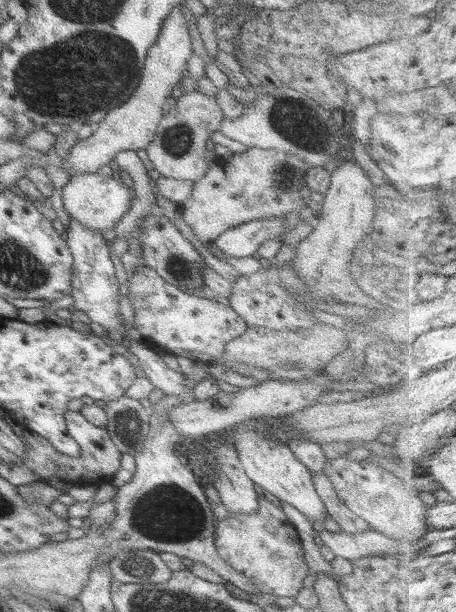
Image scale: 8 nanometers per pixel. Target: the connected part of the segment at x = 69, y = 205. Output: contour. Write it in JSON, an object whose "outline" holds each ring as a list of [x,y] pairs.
{"outline":[[[96,172],[69,176],[65,185],[60,189],[60,196],[63,210],[67,212],[70,220],[100,233],[109,230],[125,214],[131,198],[123,183],[117,183],[111,177],[103,177]]]}

